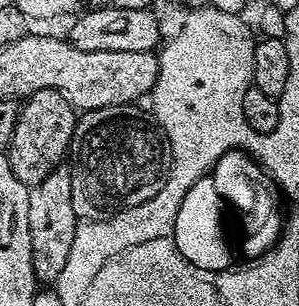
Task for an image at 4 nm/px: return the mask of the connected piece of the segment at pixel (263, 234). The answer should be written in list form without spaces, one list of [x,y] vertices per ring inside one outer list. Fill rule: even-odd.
[[[240,153],[222,157],[220,167],[216,167],[216,179],[208,181],[216,191],[222,229],[224,233],[230,233],[228,244],[234,245],[230,249],[232,267],[238,266],[241,261],[262,257],[262,253],[269,251],[280,239],[282,230],[282,192],[272,182],[272,176],[250,153]]]

